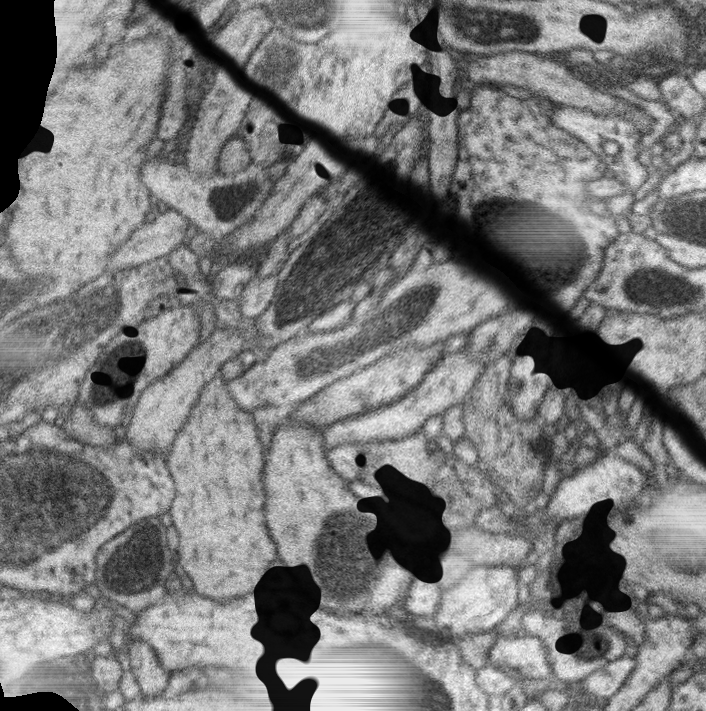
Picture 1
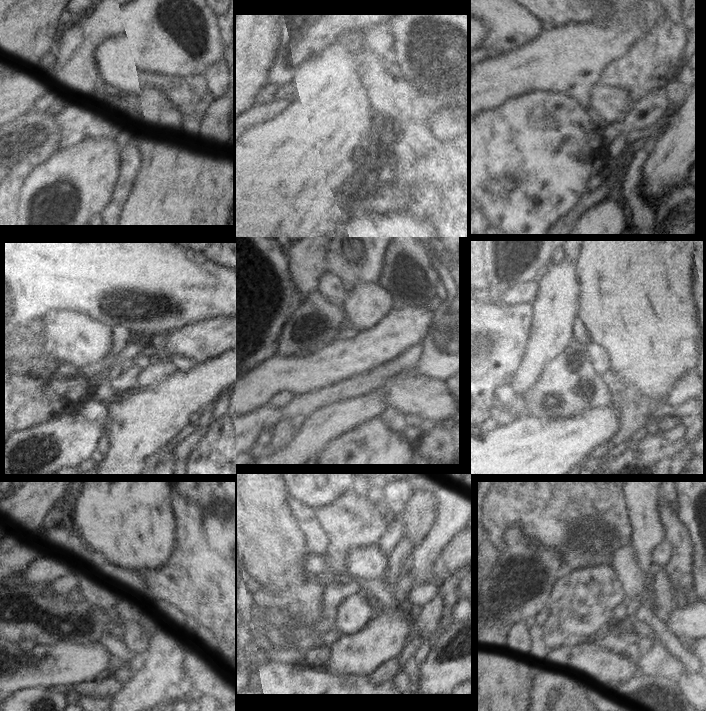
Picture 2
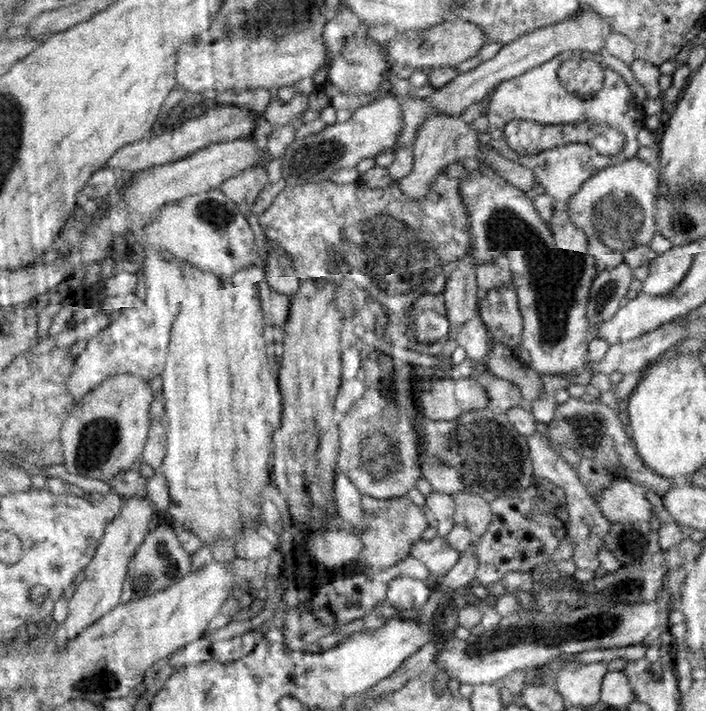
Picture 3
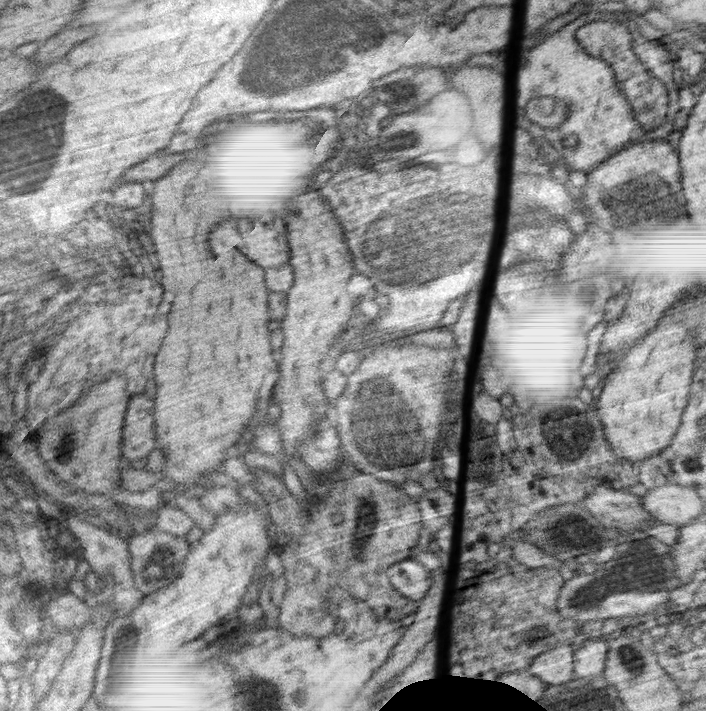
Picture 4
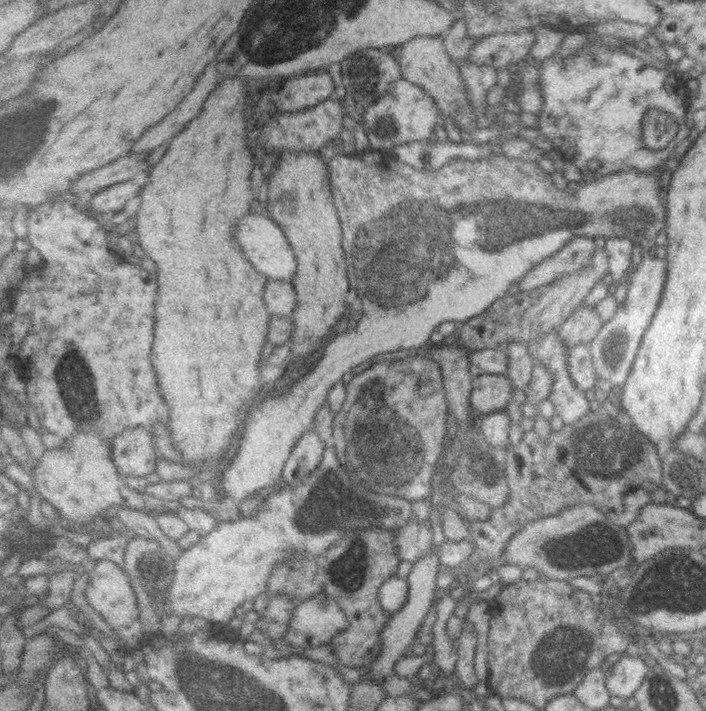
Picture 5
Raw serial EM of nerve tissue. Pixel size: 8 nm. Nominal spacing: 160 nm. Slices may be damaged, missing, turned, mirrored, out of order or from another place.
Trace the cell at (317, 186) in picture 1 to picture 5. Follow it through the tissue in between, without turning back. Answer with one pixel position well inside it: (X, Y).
(410, 111)

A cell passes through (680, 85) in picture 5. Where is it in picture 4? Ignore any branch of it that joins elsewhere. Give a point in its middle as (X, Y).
(555, 67)

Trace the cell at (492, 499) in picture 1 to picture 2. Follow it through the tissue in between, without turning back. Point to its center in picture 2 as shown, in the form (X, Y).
(351, 521)

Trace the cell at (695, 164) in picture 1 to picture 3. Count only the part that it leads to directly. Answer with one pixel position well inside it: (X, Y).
(618, 206)

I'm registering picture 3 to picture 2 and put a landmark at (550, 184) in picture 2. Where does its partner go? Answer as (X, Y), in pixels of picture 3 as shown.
(584, 134)

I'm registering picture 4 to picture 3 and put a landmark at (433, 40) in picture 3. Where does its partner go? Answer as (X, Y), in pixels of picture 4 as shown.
(491, 31)

